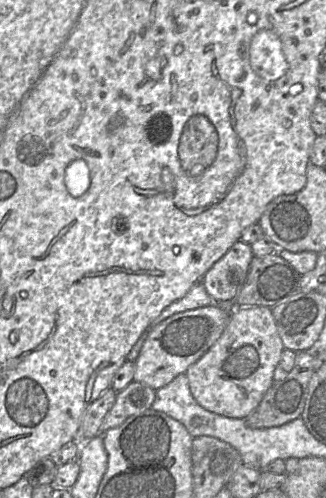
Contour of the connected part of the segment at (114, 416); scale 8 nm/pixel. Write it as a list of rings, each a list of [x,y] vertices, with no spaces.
[[[132,381],[126,388],[117,392],[115,403],[101,424],[99,435],[103,436],[107,430],[120,426],[130,416],[150,409],[155,397],[156,390]]]

